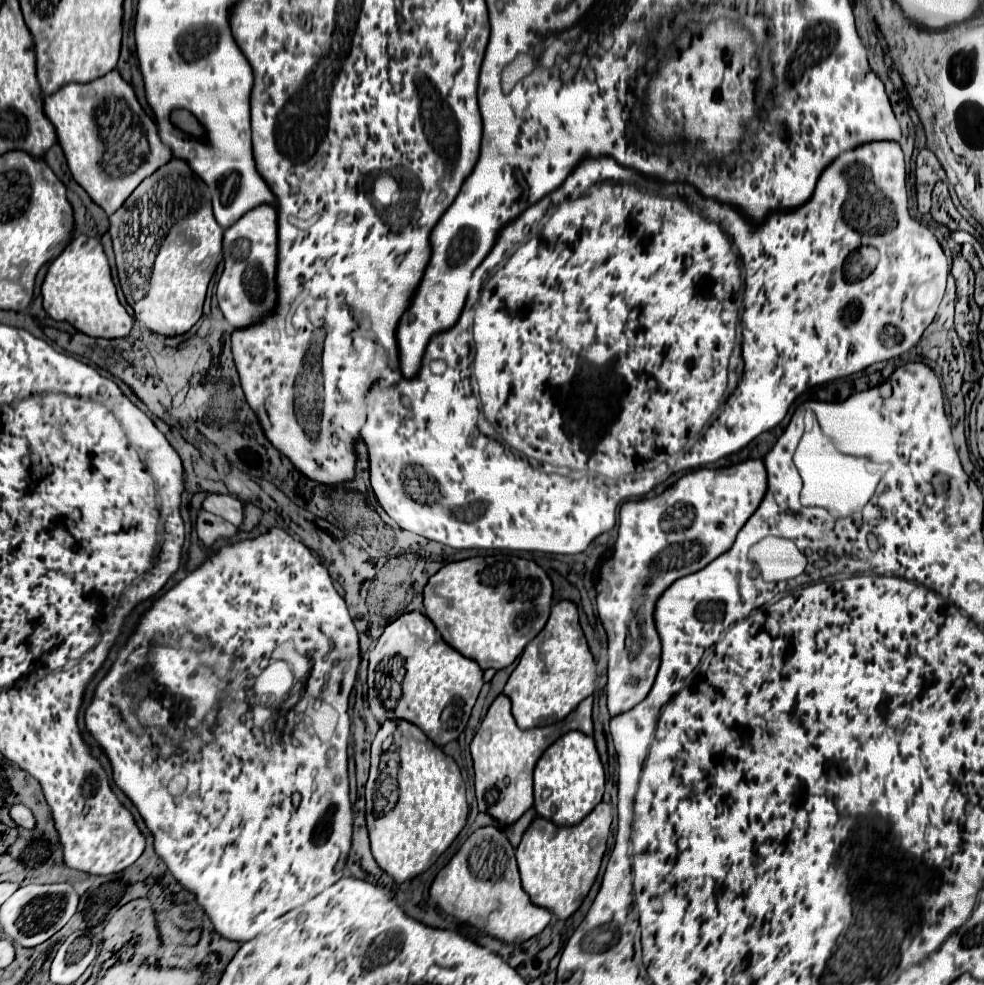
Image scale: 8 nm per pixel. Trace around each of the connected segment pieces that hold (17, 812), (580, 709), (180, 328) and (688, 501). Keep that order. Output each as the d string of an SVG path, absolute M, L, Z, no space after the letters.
M12 805L12 807L10 807L10 815L12 815L12 819L14 819L20 827L24 827L24 829L36 827L36 817L34 817L32 811L26 809L24 805Z
M498 695L496 701L490 705L486 717L482 719L480 729L476 731L470 753L474 761L474 785L476 785L476 801L478 809L482 813L492 815L502 825L516 823L534 803L532 799L532 771L536 761L542 757L548 745L552 745L558 737L568 731L582 731L586 735L592 735L592 697L584 699L568 717L566 727L564 723L546 725L522 731L518 729L512 713L510 713L510 699L504 695Z
M212 203L202 205L198 211L186 215L168 229L154 259L150 289L144 299L132 307L140 323L166 337L184 335L196 325L196 321L202 317L208 283L222 261L222 233L224 229L214 219Z
M748 459L738 465L716 469L696 469L682 475L674 485L670 485L662 495L652 499L624 501L618 513L618 537L616 552L600 568L596 583L596 607L602 627L608 635L608 713L616 717L630 711L646 699L650 693L658 667L660 667L660 639L654 627L654 603L676 579L700 571L710 561L726 553L738 531L758 509L768 489L768 475L762 459Z

